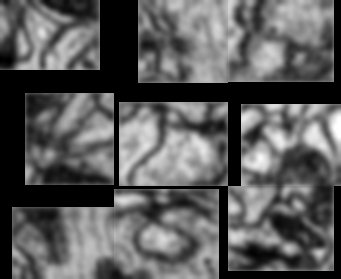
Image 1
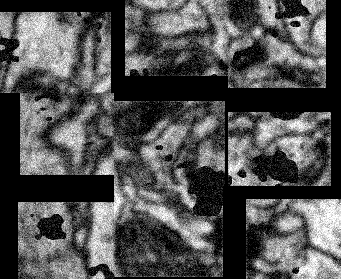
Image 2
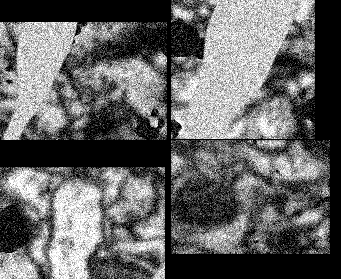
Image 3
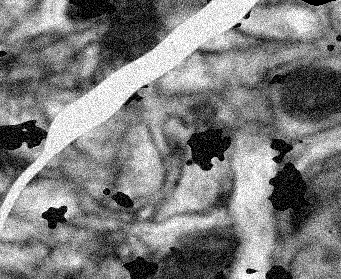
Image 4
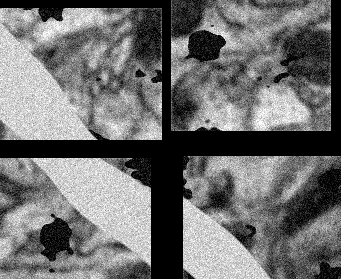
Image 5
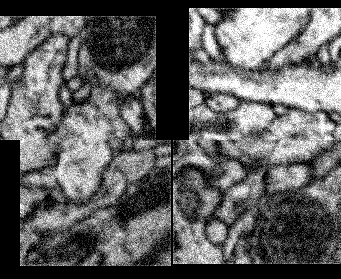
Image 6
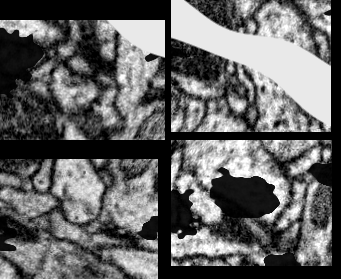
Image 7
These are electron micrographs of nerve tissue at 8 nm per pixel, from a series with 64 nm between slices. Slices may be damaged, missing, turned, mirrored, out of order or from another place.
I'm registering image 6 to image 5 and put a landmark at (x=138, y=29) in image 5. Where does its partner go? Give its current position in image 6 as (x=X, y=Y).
(x=91, y=38)

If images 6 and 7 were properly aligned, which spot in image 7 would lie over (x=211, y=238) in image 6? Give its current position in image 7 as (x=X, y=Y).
(x=117, y=181)

